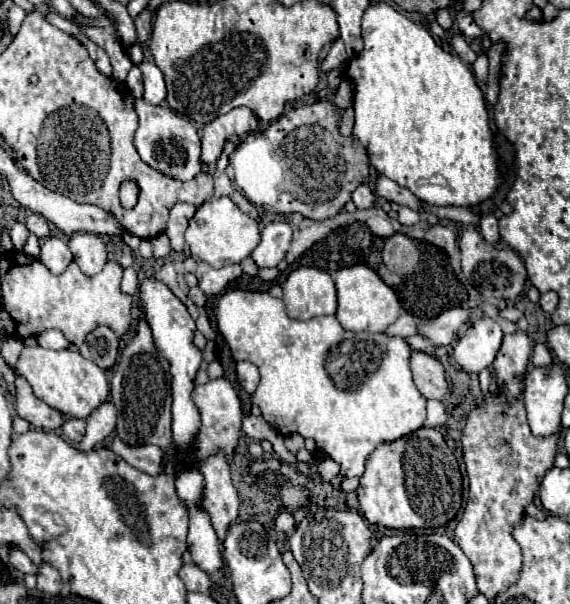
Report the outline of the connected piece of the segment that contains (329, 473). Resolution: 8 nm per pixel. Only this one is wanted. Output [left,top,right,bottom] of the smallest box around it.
[320,458,340,482]

